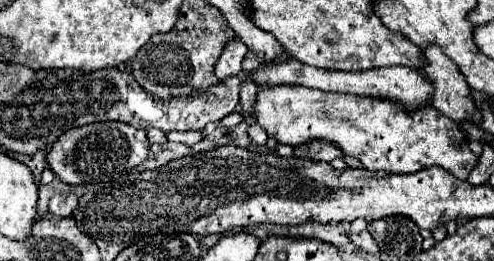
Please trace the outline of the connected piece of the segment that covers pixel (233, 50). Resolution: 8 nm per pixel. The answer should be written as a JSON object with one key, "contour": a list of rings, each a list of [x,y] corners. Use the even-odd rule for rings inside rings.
{"contour":[[[232,38],[226,46],[224,46],[224,50],[222,50],[222,54],[220,54],[220,60],[216,62],[216,76],[220,78],[220,80],[224,80],[224,78],[228,78],[228,76],[234,76],[234,74],[240,74],[240,66],[242,66],[242,60],[244,60],[244,54],[248,52],[248,48],[240,42],[240,40],[236,40],[236,38]]]}

